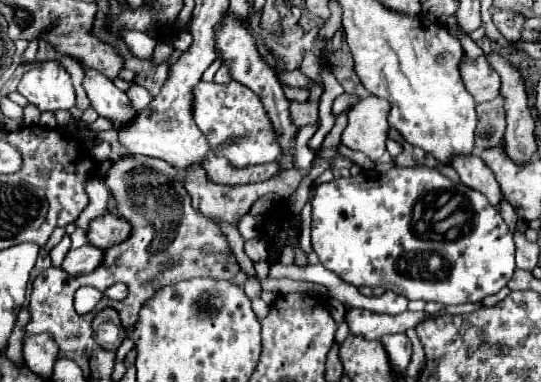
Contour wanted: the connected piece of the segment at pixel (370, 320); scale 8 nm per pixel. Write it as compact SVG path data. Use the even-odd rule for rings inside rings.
M352 308L346 312L346 322L350 326L352 334L360 334L370 340L378 340L386 334L406 332L416 326L416 312L400 312L400 314L376 314L360 308Z

